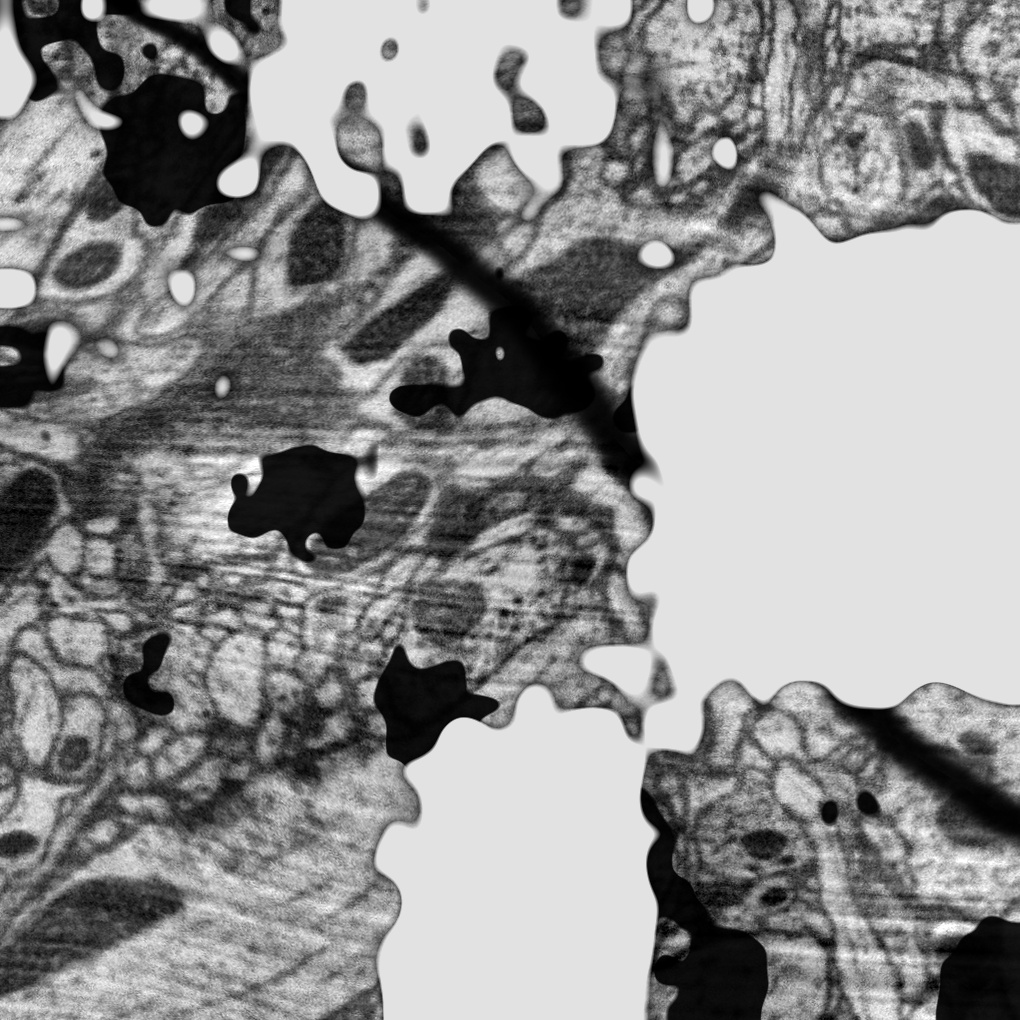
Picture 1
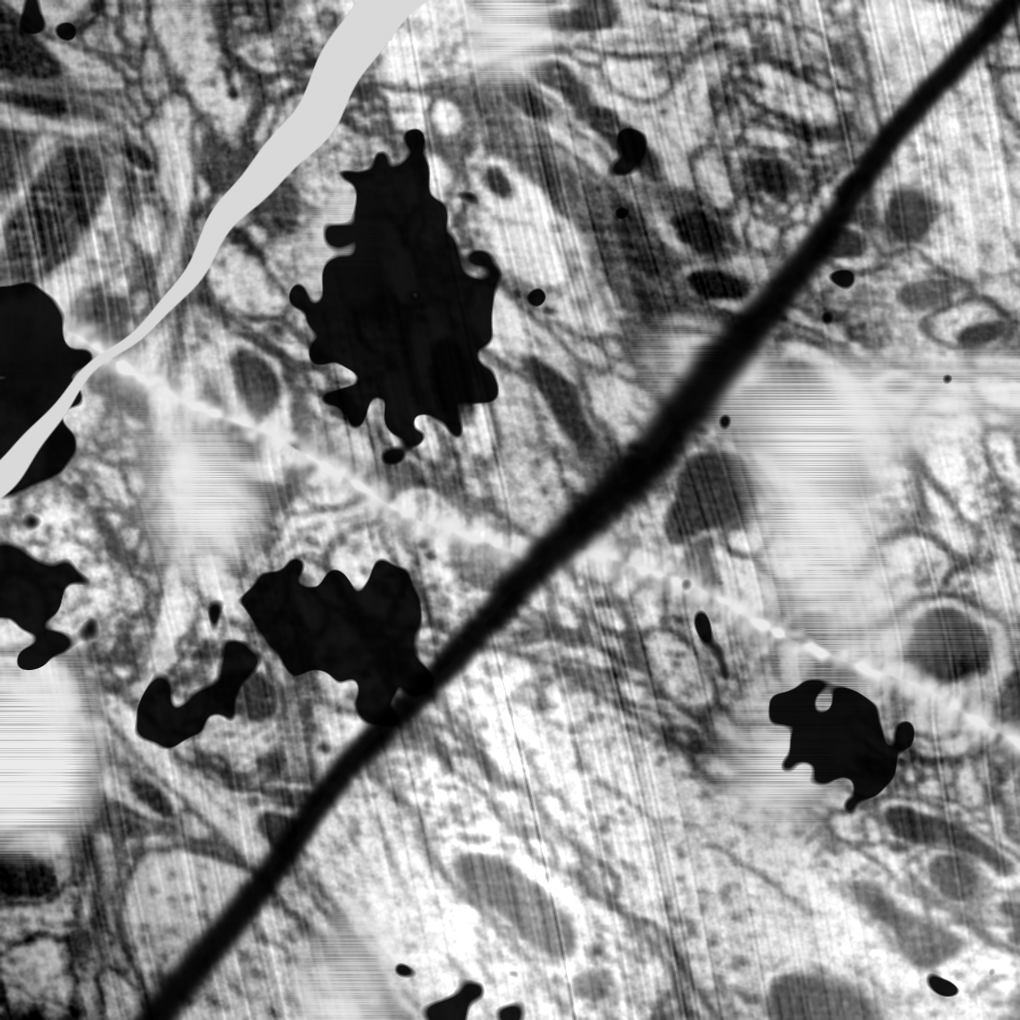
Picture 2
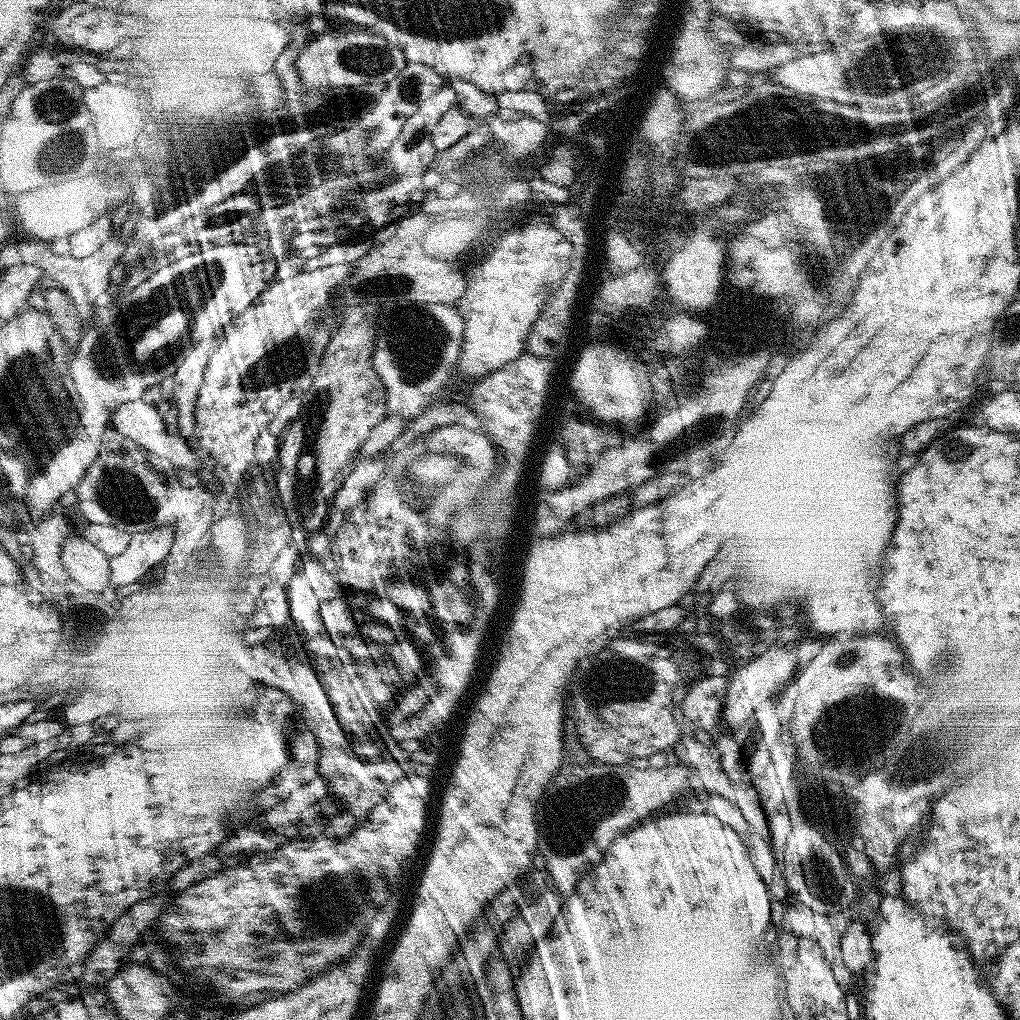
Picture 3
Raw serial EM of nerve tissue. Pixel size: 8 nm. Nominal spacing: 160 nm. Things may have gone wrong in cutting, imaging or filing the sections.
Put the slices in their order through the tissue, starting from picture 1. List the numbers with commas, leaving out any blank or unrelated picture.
1, 2, 3

